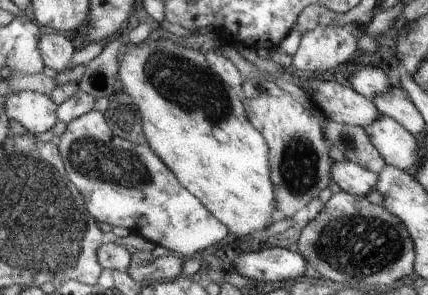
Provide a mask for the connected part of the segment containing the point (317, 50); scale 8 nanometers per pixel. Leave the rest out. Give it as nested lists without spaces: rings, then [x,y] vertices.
[[[321,25],[304,32],[297,52],[292,56],[292,69],[300,75],[309,77],[332,71],[337,65],[347,62],[358,48],[358,39],[351,33],[350,26]]]

